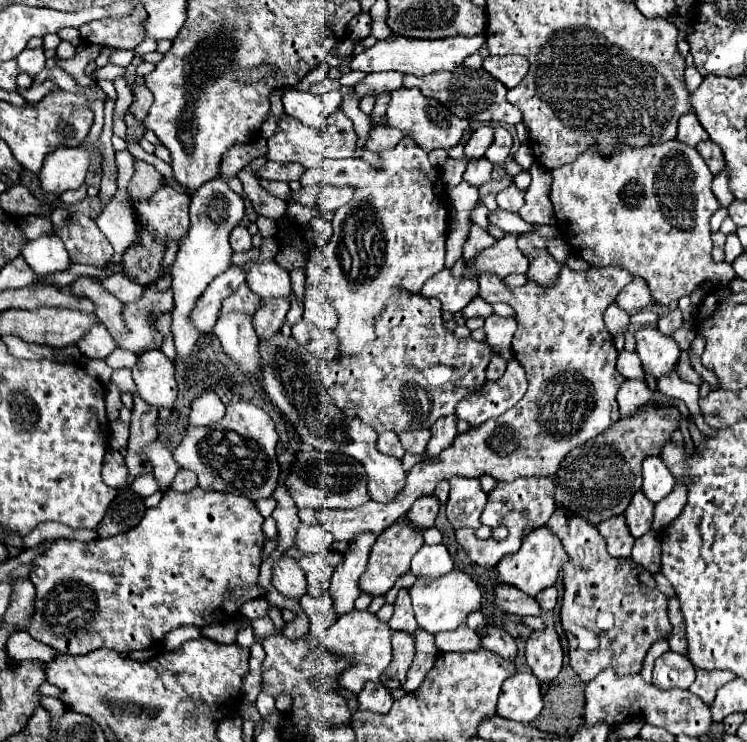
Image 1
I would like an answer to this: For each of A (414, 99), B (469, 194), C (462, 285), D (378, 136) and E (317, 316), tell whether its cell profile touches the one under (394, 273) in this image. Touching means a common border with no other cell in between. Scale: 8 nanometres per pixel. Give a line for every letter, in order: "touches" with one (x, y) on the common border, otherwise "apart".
A: touches (416, 143)
B: touches (449, 201)
C: touches (429, 278)
D: touches (393, 146)
E: touches (330, 306)

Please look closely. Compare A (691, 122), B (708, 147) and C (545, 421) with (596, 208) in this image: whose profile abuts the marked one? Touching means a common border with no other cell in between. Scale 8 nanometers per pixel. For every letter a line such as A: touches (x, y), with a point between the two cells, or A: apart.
A: touches (685, 144)
B: touches (704, 162)
C: touches (615, 266)

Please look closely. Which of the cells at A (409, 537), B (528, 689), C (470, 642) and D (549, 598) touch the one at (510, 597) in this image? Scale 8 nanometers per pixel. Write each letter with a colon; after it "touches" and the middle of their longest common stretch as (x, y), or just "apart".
A: apart
B: apart
C: apart
D: touches (538, 603)

